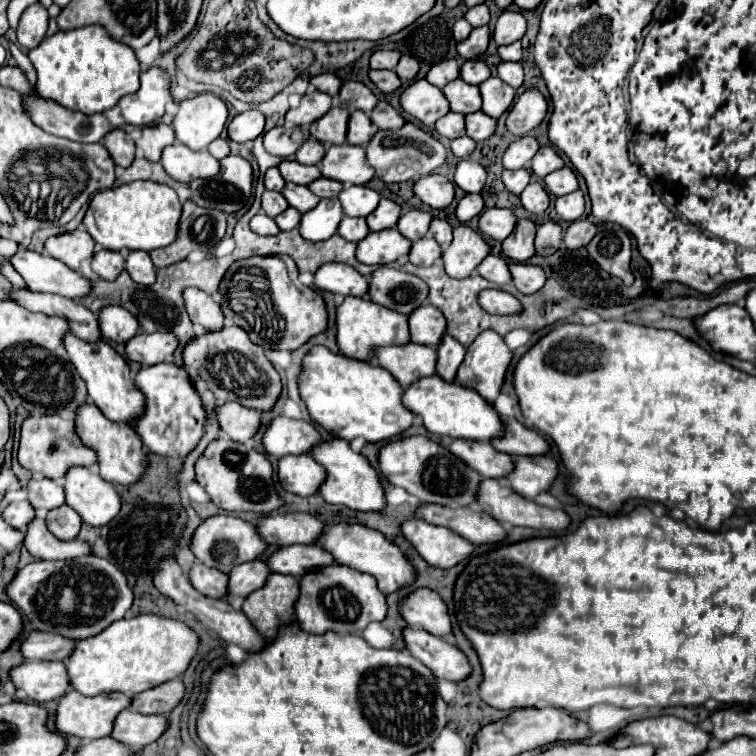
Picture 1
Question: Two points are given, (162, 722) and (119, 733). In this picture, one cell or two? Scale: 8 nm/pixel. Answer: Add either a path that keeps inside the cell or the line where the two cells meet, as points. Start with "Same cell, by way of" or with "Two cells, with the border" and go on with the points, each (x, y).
Same cell, by way of (140, 736)

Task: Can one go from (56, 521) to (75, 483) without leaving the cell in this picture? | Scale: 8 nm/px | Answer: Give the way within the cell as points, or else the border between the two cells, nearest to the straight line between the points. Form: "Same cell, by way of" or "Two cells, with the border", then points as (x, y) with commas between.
Two cells, with the border (66, 503), (68, 506), (71, 506), (74, 510), (76, 510), (78, 514), (80, 514), (83, 523)

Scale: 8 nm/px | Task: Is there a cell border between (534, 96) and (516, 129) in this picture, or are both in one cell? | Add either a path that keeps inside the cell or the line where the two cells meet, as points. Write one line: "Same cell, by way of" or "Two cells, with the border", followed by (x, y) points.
Same cell, by way of (525, 128)

